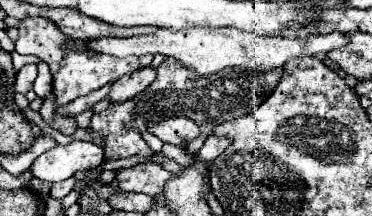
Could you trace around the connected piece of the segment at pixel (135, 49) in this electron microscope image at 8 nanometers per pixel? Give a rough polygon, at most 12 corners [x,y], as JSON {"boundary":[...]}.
{"boundary":[[236,27],[162,29],[76,41],[114,57],[160,53],[196,75],[268,71],[328,53],[348,35],[306,39]]}

